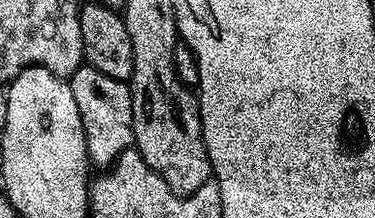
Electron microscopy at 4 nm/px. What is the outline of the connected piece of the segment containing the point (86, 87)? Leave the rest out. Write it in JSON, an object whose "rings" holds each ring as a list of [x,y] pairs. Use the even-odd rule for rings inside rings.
{"rings":[[[81,66],[70,78],[74,90],[74,102],[78,102],[78,114],[82,114],[82,130],[86,134],[86,150],[89,161],[97,164],[97,169],[107,169],[123,154],[133,147],[132,123],[132,89],[118,78],[110,78],[110,74],[102,74],[102,70],[94,70]]]}

